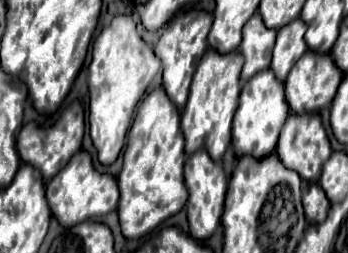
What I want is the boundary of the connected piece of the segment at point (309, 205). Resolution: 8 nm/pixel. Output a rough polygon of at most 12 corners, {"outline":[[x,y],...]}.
{"outline":[[315,181],[303,183],[309,223],[323,223],[331,203]]}

